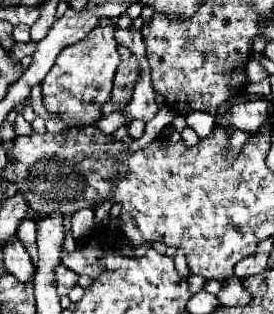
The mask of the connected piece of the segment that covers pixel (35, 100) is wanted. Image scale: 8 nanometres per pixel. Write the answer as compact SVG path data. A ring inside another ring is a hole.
M34 85L34 87L32 87L30 97L28 97L28 103L34 107L34 111L36 111L36 115L38 115L38 117L42 117L42 119L46 119L46 117L48 117L48 111L47 109L44 109L40 85Z

